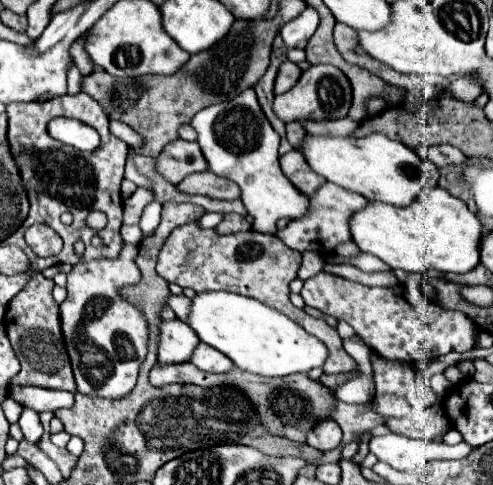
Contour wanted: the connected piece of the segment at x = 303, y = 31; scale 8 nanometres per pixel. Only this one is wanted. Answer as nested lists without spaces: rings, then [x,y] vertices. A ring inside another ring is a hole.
[[[305,8],[301,12],[301,16],[297,16],[295,20],[287,22],[281,28],[281,38],[285,40],[287,48],[305,48],[305,44],[309,42],[309,38],[313,36],[315,28],[319,24],[319,16],[313,8]]]

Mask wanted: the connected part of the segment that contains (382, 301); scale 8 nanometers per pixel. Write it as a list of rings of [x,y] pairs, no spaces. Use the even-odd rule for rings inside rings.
[[[319,272],[303,284],[301,296],[307,306],[349,322],[355,334],[359,334],[367,346],[387,360],[413,364],[419,360],[433,360],[449,352],[463,354],[475,348],[475,324],[463,312],[445,310],[430,300],[417,302],[417,308],[413,308],[405,294],[399,295],[393,288],[369,288],[329,272]]]

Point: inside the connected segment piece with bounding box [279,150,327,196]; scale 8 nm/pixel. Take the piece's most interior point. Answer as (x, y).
(294, 165)

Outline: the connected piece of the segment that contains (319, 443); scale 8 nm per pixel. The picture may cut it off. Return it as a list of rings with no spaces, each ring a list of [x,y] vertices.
[[[325,420],[313,432],[307,434],[307,444],[321,452],[337,448],[339,442],[341,442],[341,428],[337,426],[335,420]]]

